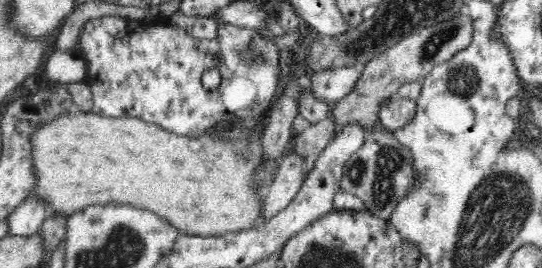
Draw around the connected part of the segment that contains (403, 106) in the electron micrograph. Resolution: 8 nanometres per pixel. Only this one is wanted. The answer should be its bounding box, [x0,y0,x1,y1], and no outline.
[379,94,417,132]

